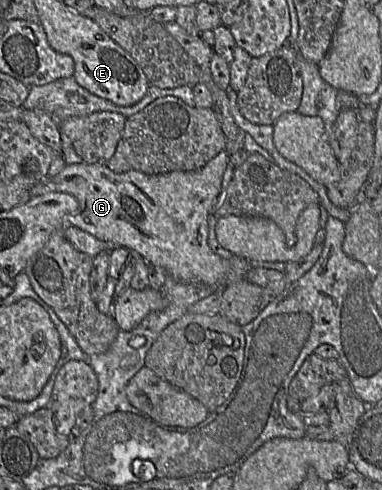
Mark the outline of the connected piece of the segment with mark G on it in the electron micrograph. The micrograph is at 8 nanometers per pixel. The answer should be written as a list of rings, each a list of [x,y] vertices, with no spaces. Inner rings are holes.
[[[225,150],[204,167],[193,171],[173,171],[148,175],[139,171],[115,173],[106,164],[89,164],[83,161],[69,164],[56,176],[45,177],[31,189],[32,197],[49,192],[68,193],[79,203],[78,210],[67,215],[67,224],[90,233],[99,240],[116,247],[134,250],[149,264],[163,267],[168,276],[177,282],[202,284],[223,290],[233,282],[246,278],[250,261],[240,258],[236,262],[226,260],[209,247],[208,217],[211,207],[221,191],[223,174],[229,164],[230,154]]]

